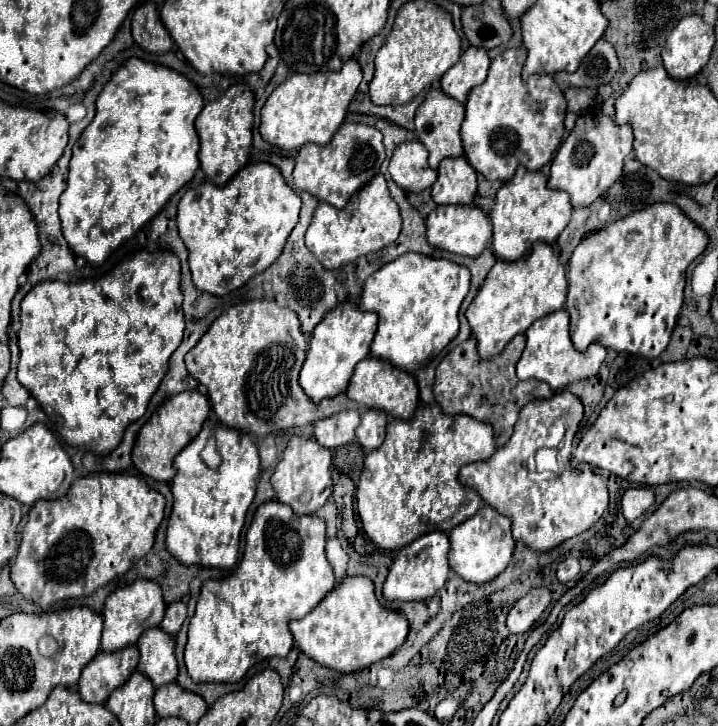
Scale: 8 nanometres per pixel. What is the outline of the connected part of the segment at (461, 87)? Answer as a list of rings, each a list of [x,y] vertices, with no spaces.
[[[468,47],[460,55],[460,61],[440,79],[442,91],[460,103],[466,103],[470,89],[486,79],[488,67],[488,51],[484,47]]]

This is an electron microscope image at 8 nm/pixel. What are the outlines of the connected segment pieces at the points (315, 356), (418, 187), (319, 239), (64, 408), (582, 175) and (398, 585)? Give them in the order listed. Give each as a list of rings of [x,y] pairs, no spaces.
[[[340,303],[340,307],[334,307],[316,325],[310,347],[306,351],[306,361],[300,371],[300,387],[312,399],[312,403],[320,403],[326,397],[330,399],[346,391],[356,363],[366,359],[370,353],[370,343],[376,335],[376,321],[376,313],[360,311],[350,303]]]
[[[420,141],[400,143],[394,149],[388,171],[398,187],[406,191],[424,191],[434,185],[438,173],[428,165],[428,151]]]
[[[378,173],[364,189],[360,189],[344,209],[336,209],[328,203],[320,203],[312,223],[306,231],[306,247],[310,253],[328,269],[338,269],[346,263],[356,261],[362,255],[380,251],[394,243],[400,235],[400,209],[390,197],[384,175]]]
[[[141,250],[136,252],[136,255],[129,255],[123,258],[107,275],[100,277],[100,279],[94,279],[94,281],[82,281],[82,283],[62,283],[62,281],[48,281],[48,283],[38,283],[32,287],[32,291],[22,299],[22,307],[20,307],[20,319],[22,319],[22,327],[18,331],[18,347],[20,347],[20,361],[18,361],[18,381],[32,393],[32,397],[38,401],[38,405],[46,411],[46,415],[52,419],[52,423],[56,425],[56,431],[62,435],[62,439],[68,443],[68,445],[74,445],[74,447],[88,447],[92,453],[96,455],[108,455],[110,451],[114,451],[120,441],[122,441],[122,435],[124,435],[124,429],[140,419],[144,413],[146,413],[146,407],[148,407],[148,401],[150,397],[154,395],[154,391],[158,389],[162,377],[166,375],[168,371],[168,359],[170,355],[176,351],[176,347],[182,343],[182,335],[184,335],[184,313],[182,313],[182,291],[180,291],[180,261],[178,257],[172,253],[172,251],[156,251],[156,253],[150,253],[150,251]]]
[[[590,109],[584,115],[578,117],[572,133],[562,141],[560,149],[554,155],[552,167],[550,167],[550,179],[548,187],[562,189],[570,195],[572,207],[588,207],[592,205],[600,195],[604,195],[612,183],[622,175],[624,157],[632,151],[632,127],[630,125],[616,125],[608,115],[604,115],[600,109]]]
[[[430,531],[428,535],[420,535],[416,543],[404,547],[394,559],[384,583],[384,597],[388,601],[424,601],[434,597],[444,587],[450,573],[448,549],[450,541],[444,531]]]

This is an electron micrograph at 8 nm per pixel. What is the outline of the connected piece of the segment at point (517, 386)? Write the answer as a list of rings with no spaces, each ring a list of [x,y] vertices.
[[[470,335],[464,343],[450,349],[444,359],[436,367],[434,377],[434,399],[442,407],[446,415],[470,415],[474,419],[492,423],[496,433],[496,447],[504,447],[504,443],[510,439],[518,411],[534,399],[546,399],[552,397],[552,391],[546,383],[540,381],[520,381],[516,377],[516,361],[520,359],[526,345],[524,335],[516,335],[506,349],[492,357],[492,359],[480,359],[476,353],[476,339]]]

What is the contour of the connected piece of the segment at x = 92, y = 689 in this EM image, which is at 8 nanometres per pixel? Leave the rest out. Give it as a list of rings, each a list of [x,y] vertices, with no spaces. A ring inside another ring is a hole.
[[[130,645],[116,653],[100,651],[82,671],[78,693],[86,703],[106,703],[108,695],[128,681],[138,665],[138,647]]]

